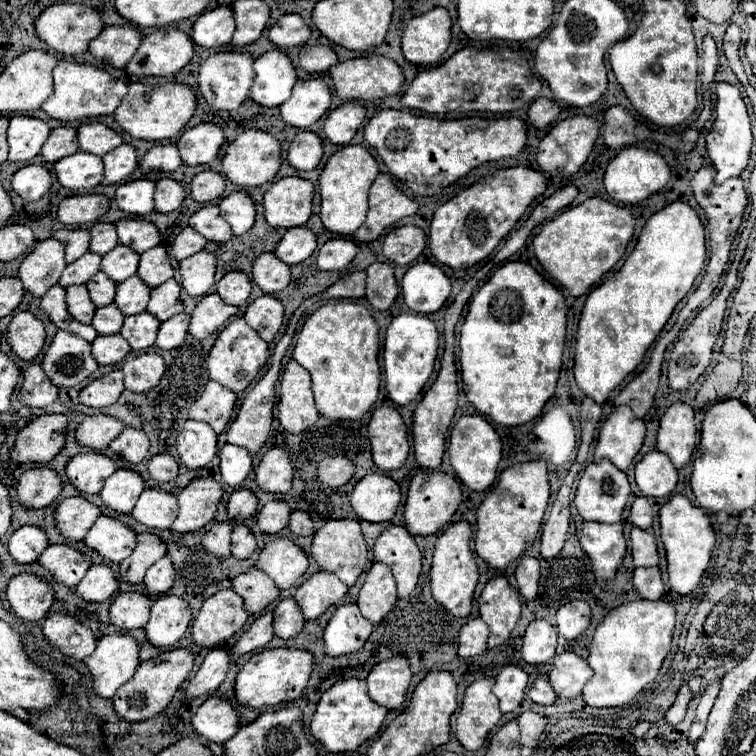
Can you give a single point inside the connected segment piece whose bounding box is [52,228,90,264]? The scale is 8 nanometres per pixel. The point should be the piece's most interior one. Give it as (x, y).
(76, 241)

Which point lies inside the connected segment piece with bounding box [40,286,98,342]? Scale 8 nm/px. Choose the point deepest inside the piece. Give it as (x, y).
(53, 304)

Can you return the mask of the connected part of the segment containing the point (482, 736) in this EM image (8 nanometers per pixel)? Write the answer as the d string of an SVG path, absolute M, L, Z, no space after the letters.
M482 678L472 682L466 688L462 708L456 720L456 738L458 742L474 752L484 746L488 732L502 718L500 702L492 694L494 678Z

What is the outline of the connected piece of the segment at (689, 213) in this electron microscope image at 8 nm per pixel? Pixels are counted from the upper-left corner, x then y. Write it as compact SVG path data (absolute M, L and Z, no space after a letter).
M672 202L648 218L624 266L588 294L588 300L582 308L582 316L578 322L574 376L576 376L578 388L596 404L604 404L610 392L616 386L620 386L622 380L640 366L640 362L644 360L644 354L654 344L656 336L668 322L676 304L692 288L694 278L700 274L704 266L704 258L706 258L704 242L706 242L704 228L698 214L684 202Z

